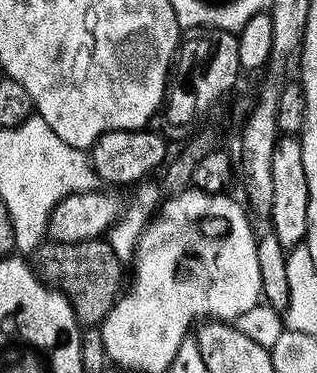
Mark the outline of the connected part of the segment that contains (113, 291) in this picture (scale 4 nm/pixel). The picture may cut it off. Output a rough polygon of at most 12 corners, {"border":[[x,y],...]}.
{"border":[[107,239],[44,240],[33,268],[102,326],[125,285]]}

